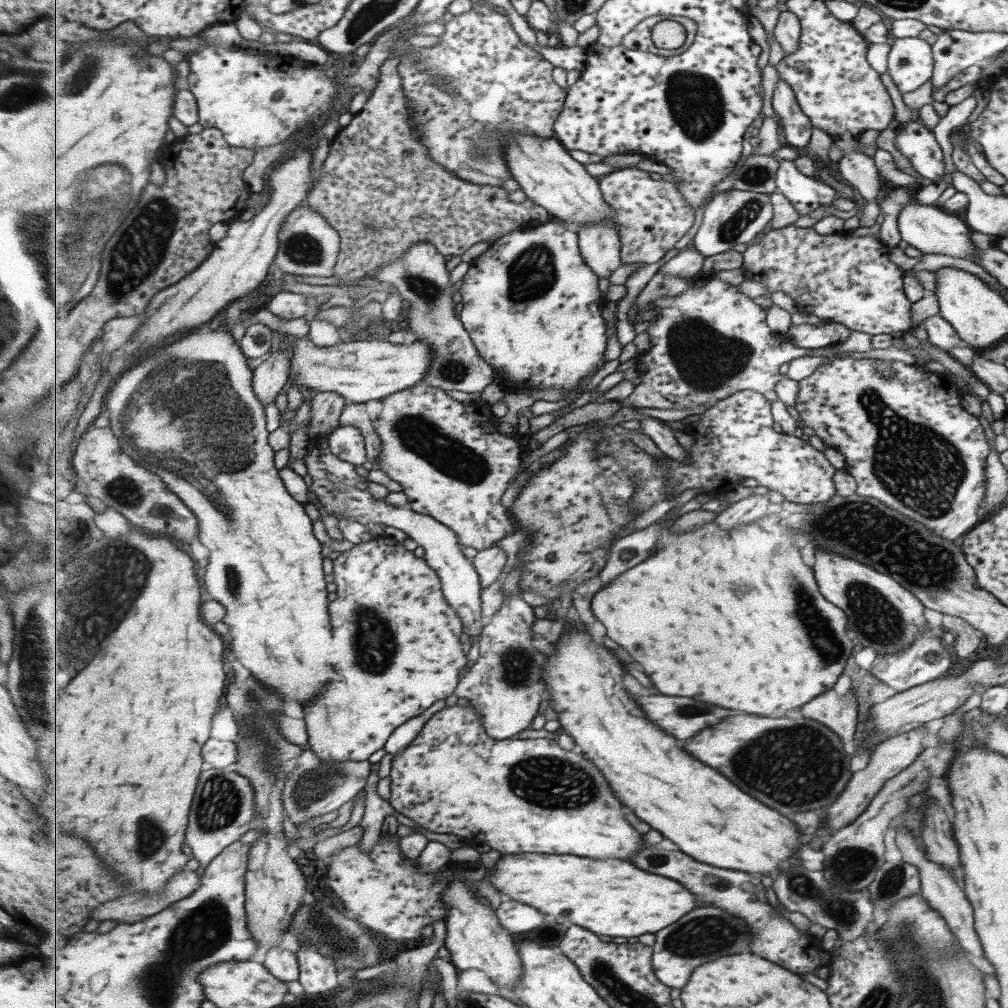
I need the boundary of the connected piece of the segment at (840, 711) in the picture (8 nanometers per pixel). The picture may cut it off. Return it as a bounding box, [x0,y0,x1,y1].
[796,688,856,743]

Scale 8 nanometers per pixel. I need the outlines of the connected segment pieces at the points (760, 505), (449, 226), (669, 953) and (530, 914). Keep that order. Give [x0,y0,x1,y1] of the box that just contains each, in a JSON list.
[[714,495,769,531],[306,57,553,285],[652,908,751,990],[497,900,545,932]]

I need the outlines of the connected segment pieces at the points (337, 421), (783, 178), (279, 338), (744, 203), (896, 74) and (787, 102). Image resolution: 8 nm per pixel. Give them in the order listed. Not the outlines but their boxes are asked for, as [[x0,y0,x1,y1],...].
[[310,393,349,440],[776,160,835,216],[253,332,293,404],[694,188,774,257],[886,37,933,93],[772,75,813,147]]

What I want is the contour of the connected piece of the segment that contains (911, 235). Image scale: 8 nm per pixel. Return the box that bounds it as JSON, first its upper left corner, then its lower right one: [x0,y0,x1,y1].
[896,203,976,260]

